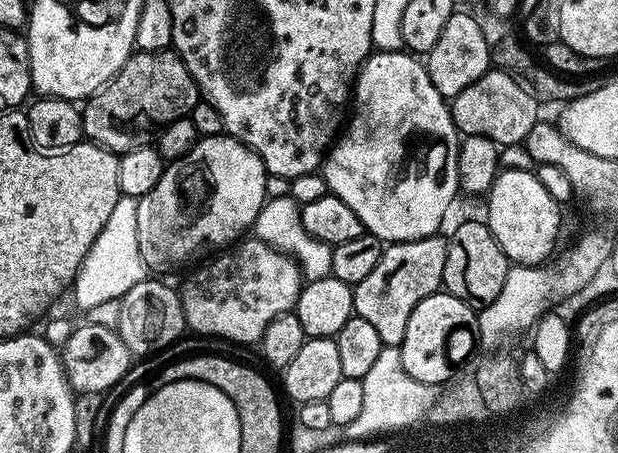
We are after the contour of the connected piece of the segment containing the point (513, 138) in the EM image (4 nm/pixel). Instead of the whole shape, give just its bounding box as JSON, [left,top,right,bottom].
[449,67,541,147]

